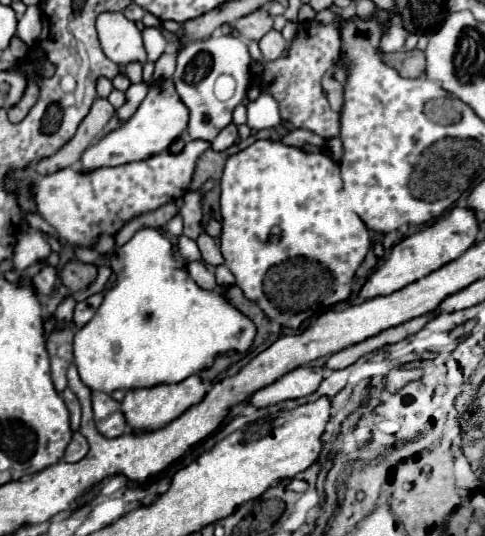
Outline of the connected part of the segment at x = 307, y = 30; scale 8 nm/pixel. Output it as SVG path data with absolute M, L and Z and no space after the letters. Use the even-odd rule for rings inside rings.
M313 20L313 22L303 22L295 38L295 48L291 50L289 56L277 58L273 62L263 62L263 74L259 76L257 82L261 90L269 92L277 100L281 118L291 128L311 130L323 136L325 140L339 136L339 114L331 110L321 88L323 74L335 66L339 56L341 56L339 32L331 24L321 26L319 22Z

